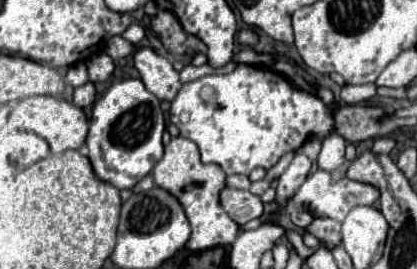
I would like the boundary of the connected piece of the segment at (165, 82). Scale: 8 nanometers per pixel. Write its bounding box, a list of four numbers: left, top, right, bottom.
[134,47,182,101]

